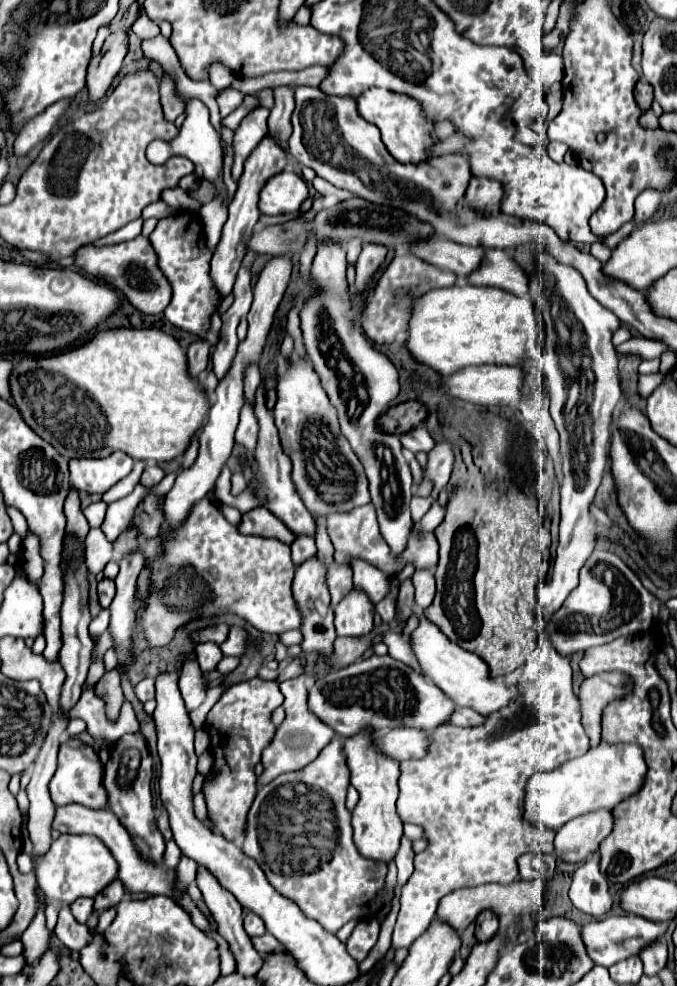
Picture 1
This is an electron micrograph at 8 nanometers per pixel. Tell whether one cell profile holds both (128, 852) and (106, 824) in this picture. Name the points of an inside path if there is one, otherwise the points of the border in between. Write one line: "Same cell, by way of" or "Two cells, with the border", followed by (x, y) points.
Same cell, by way of (110, 842)

